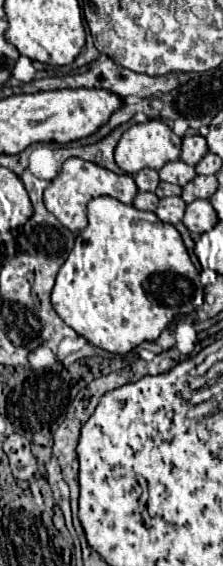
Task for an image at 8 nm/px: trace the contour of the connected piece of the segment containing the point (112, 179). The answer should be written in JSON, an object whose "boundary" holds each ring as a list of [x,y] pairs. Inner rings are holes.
{"boundary":[[[71,157],[63,163],[61,175],[57,175],[49,183],[43,199],[45,199],[45,207],[61,221],[61,225],[67,227],[69,231],[77,233],[77,231],[83,231],[87,227],[87,203],[99,195],[109,195],[109,197],[129,205],[129,203],[133,203],[133,199],[137,195],[137,185],[133,183],[133,177],[127,173],[117,175],[117,173],[103,169],[91,161]]]}

